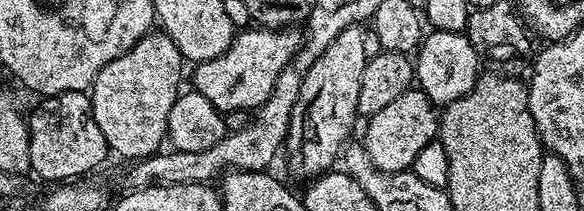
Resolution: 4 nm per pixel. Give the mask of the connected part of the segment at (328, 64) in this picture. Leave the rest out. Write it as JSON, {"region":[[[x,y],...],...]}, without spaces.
{"region":[[[361,25],[344,28],[302,77],[300,96],[296,96],[296,108],[292,108],[290,131],[286,133],[284,143],[284,158],[286,154],[286,162],[298,178],[310,180],[327,173],[351,141],[354,121],[360,118],[360,79],[364,77],[367,59],[364,56],[365,35],[366,30]]]}

